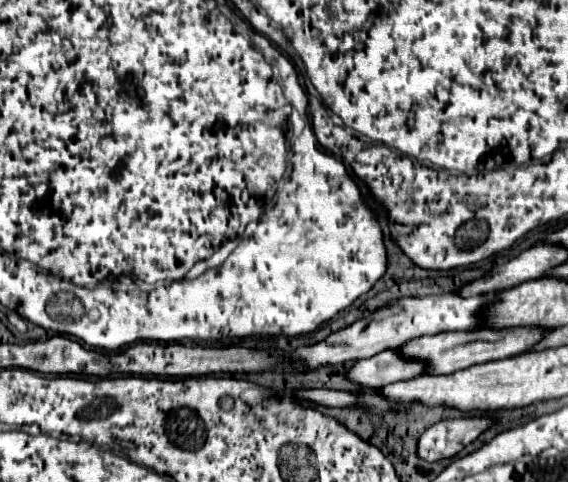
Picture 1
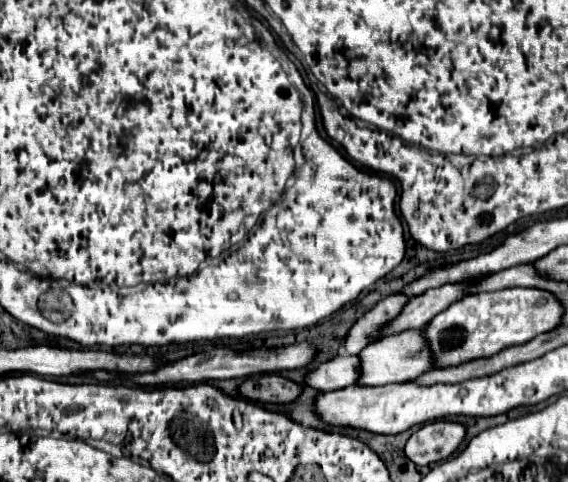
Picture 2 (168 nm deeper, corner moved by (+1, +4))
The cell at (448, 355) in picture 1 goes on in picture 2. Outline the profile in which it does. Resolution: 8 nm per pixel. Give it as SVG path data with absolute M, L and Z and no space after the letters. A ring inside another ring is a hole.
M404 331L400 335L374 341L372 345L364 347L364 351L360 351L358 357L360 357L360 381L356 381L356 385L404 383L416 379L426 371L432 371L432 357L428 355L422 331Z

